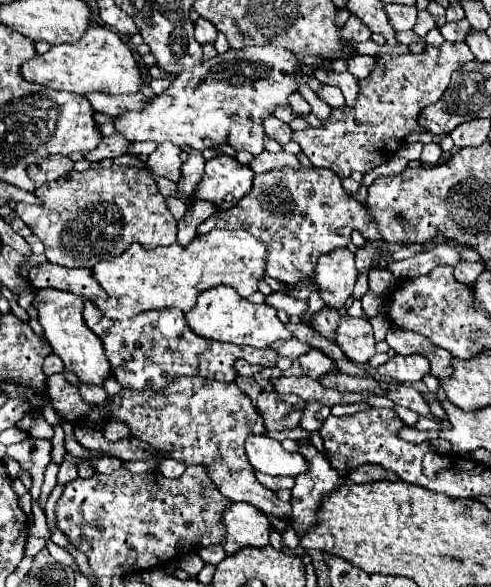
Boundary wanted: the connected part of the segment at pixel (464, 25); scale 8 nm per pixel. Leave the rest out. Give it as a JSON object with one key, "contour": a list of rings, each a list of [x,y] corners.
{"contour":[[[463,18],[461,22],[447,22],[445,26],[439,28],[439,32],[449,42],[465,42],[467,32],[471,32],[471,24],[467,18]]]}

